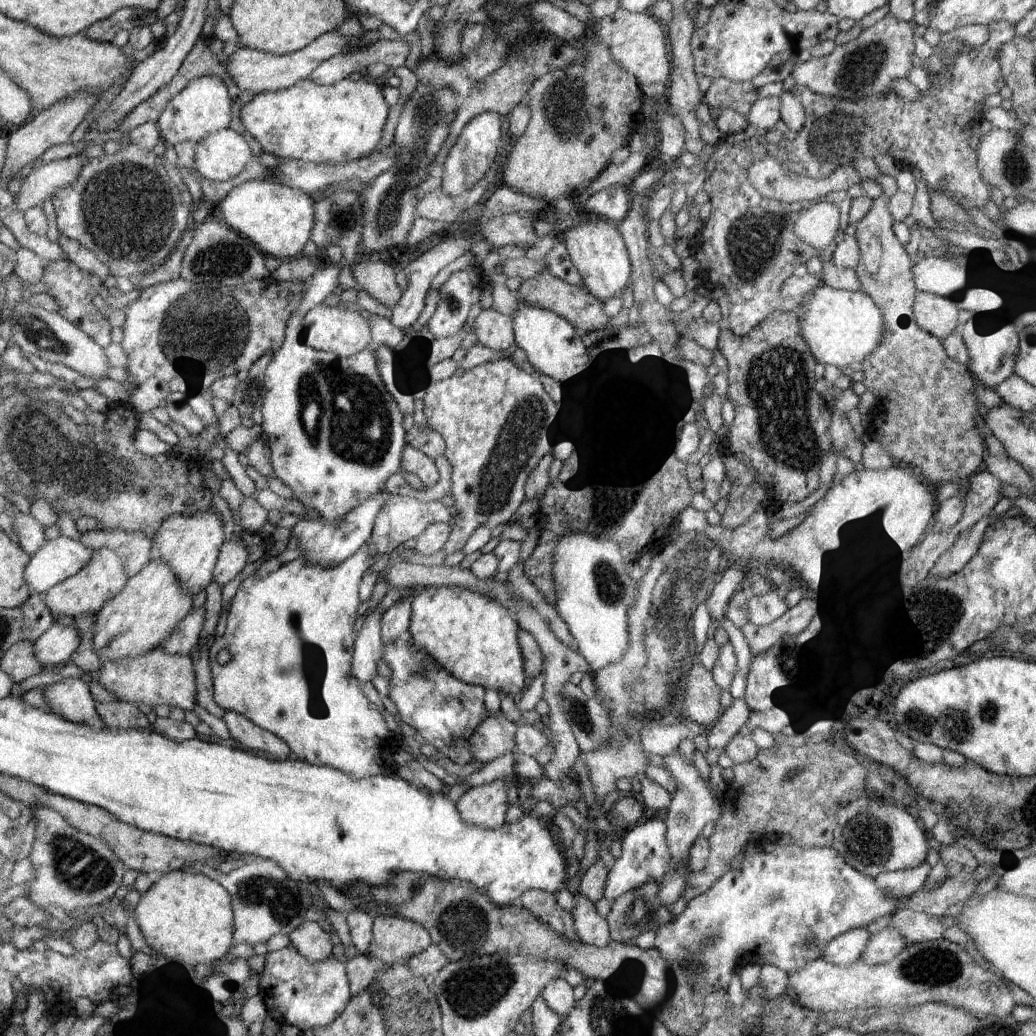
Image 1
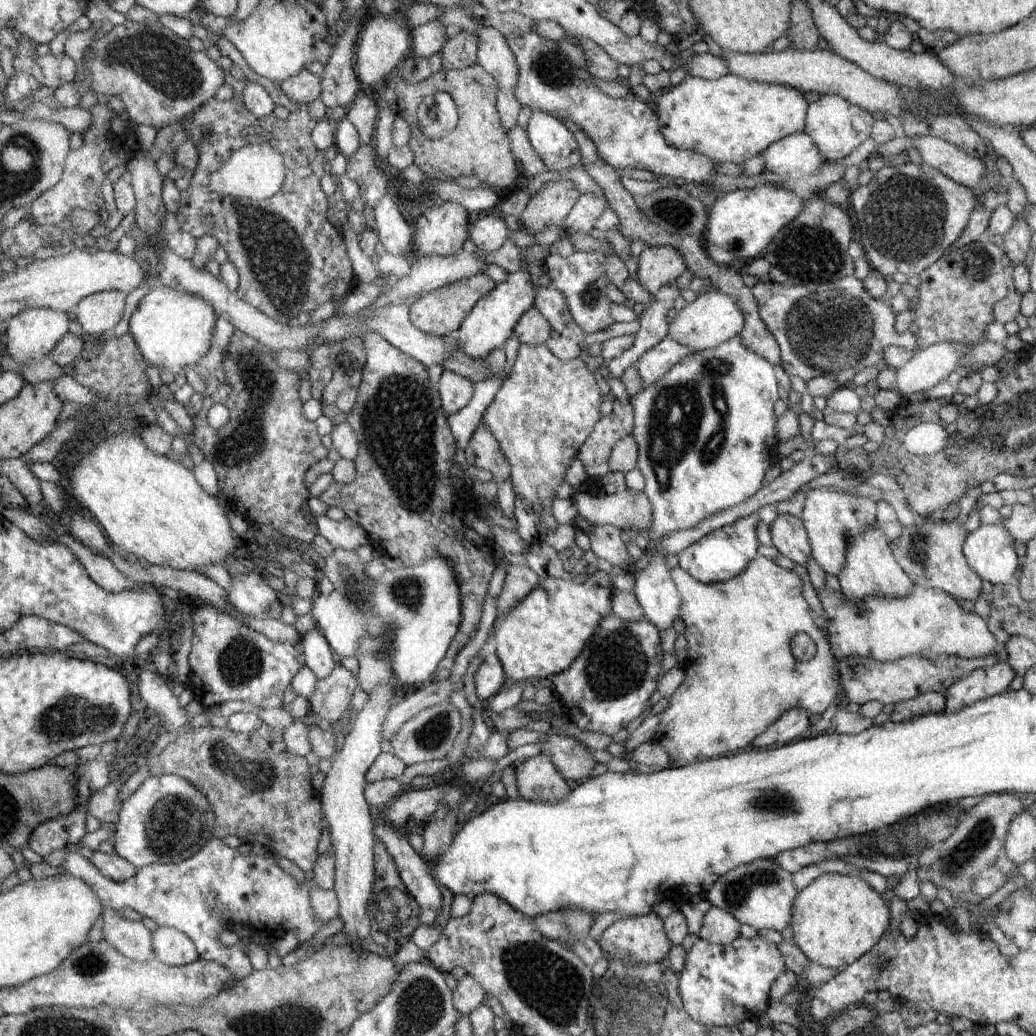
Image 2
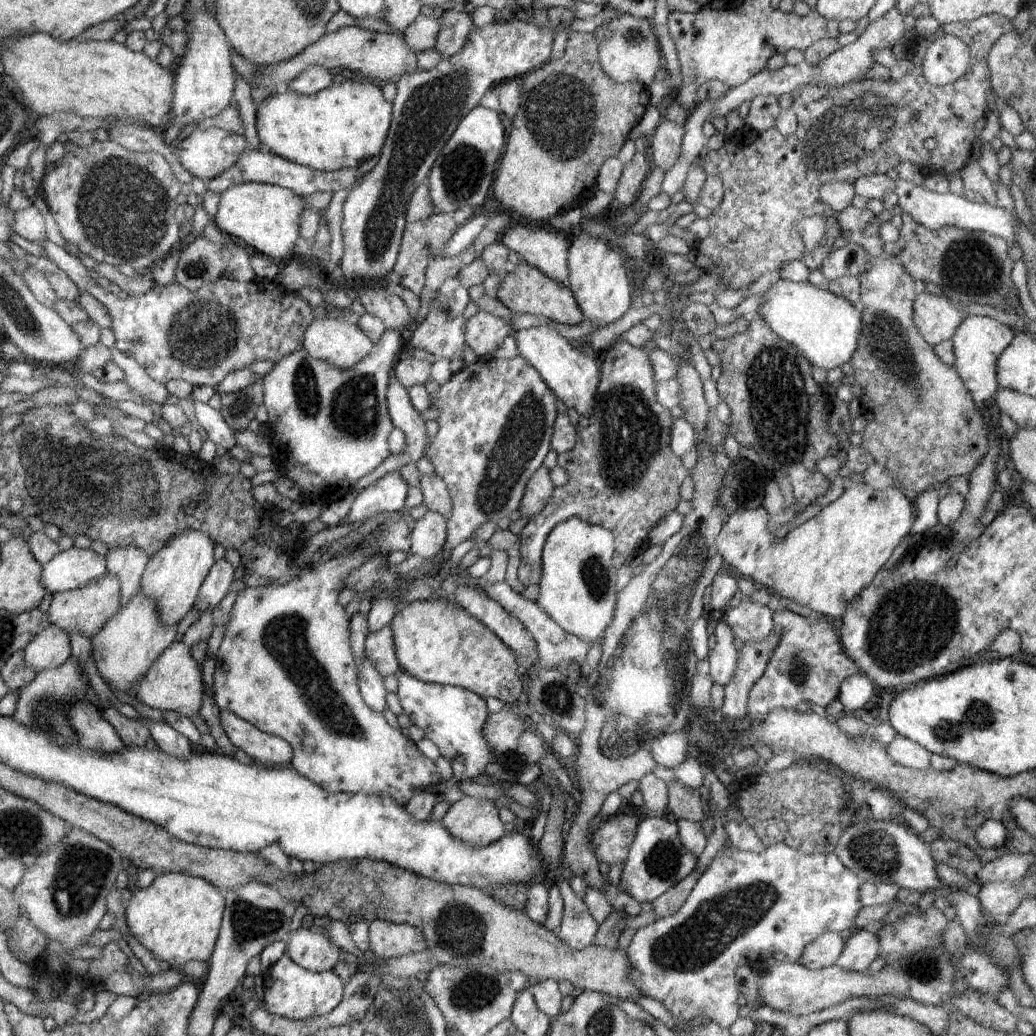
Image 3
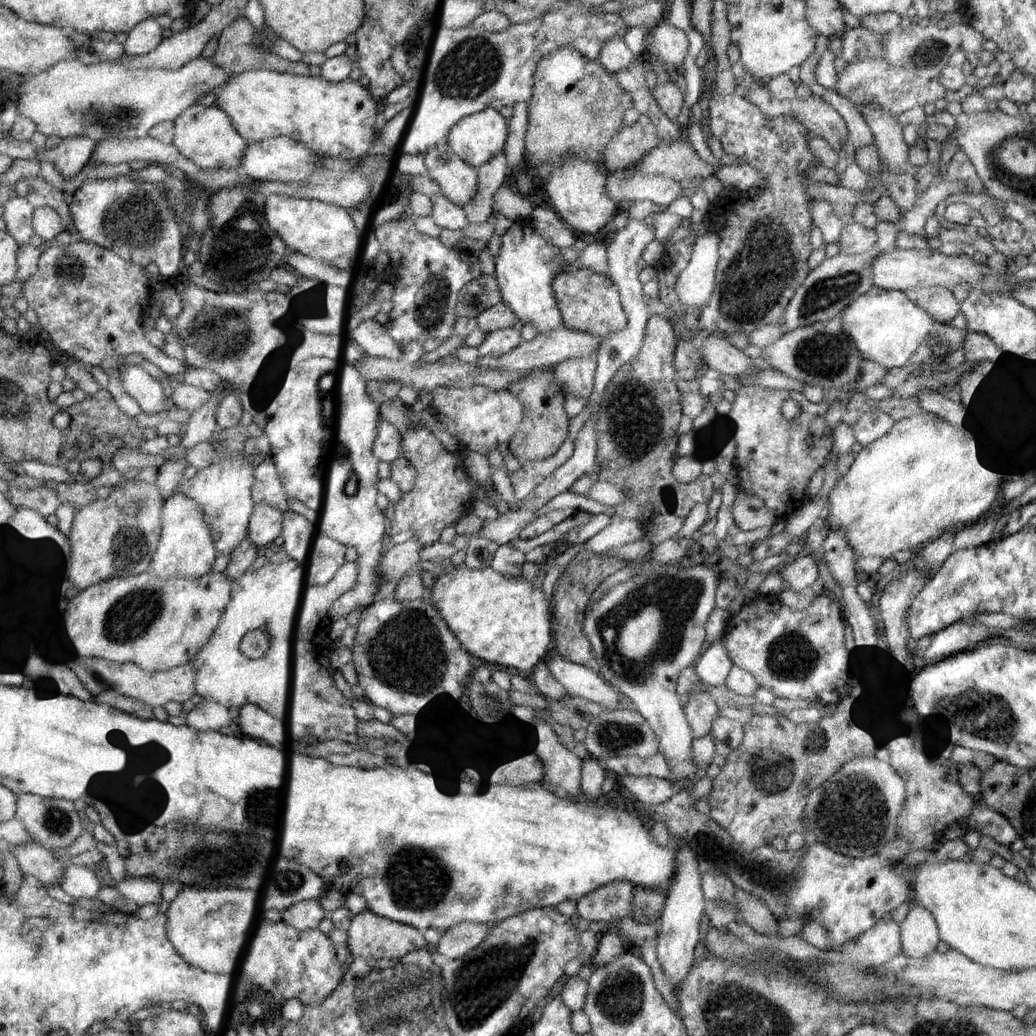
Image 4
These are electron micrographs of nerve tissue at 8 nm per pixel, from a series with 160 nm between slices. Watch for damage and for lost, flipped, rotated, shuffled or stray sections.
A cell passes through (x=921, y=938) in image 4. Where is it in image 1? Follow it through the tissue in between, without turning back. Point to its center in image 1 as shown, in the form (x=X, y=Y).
(x=886, y=945)

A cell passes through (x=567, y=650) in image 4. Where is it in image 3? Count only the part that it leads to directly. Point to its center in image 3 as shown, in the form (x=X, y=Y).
(x=622, y=476)

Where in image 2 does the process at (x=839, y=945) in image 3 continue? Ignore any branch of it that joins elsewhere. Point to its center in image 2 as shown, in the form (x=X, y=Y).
(x=170, y=947)

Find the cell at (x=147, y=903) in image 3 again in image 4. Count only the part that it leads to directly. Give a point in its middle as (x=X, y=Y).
(x=223, y=931)

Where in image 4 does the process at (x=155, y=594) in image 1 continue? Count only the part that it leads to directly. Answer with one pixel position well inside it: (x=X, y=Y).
(x=188, y=550)

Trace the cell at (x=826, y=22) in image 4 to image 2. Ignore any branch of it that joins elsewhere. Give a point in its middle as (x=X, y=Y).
(x=220, y=1)

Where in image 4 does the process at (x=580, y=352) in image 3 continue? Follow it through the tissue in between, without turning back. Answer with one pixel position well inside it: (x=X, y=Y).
(x=527, y=266)

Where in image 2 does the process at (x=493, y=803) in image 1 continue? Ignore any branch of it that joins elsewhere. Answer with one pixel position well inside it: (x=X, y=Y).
(x=536, y=780)

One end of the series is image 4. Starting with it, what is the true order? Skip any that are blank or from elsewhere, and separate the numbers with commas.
4, 2, 1, 3

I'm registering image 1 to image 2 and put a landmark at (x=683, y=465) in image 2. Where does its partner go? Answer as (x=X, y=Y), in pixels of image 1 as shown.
(x=352, y=465)

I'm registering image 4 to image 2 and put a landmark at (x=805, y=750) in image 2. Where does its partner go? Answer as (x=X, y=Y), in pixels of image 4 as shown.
(x=245, y=753)

